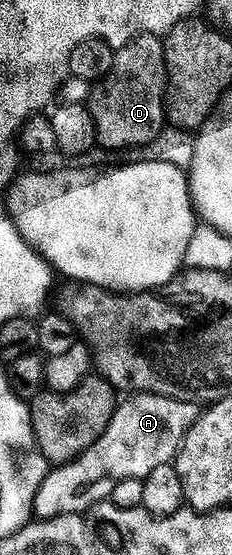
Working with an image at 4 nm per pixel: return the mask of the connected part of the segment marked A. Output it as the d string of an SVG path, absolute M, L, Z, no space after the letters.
M149 391L129 394L121 398L116 406L112 408L112 416L106 425L106 429L76 459L68 463L61 463L53 466L49 470L47 477L38 485L38 493L34 493L31 514L39 519L53 519L59 515L79 515L95 508L97 503L107 500L112 484L120 479L134 477L144 479L150 473L150 469L155 469L163 463L172 463L175 460L176 452L180 450L180 443L184 435L190 429L190 425L196 420L198 414L197 404L178 401L170 397L155 395Z

